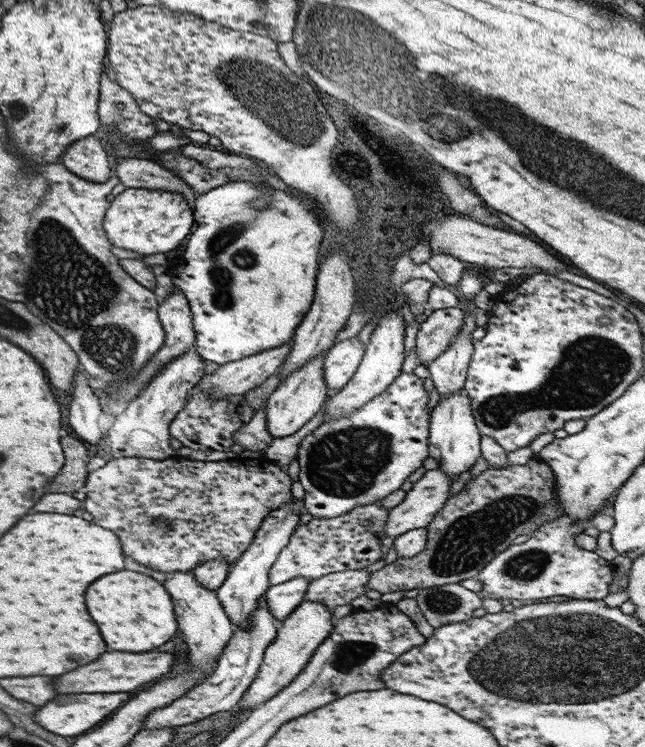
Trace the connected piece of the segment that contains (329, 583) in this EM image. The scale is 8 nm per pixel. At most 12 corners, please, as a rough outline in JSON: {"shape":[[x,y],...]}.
{"shape":[[334,572],[309,581],[304,600],[329,608],[364,594],[371,572]]}

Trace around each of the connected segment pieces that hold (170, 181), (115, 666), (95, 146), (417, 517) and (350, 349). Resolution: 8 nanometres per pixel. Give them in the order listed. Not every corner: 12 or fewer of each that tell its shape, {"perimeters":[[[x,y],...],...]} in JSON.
{"perimeters":[[[119,157],[125,188],[175,192],[193,212],[191,186],[141,157]],[[103,652],[53,678],[57,694],[129,692],[169,672],[170,652]],[[94,135],[71,142],[59,159],[89,182],[111,176]],[[427,470],[387,513],[395,538],[425,528],[448,500],[451,480]],[[358,336],[336,341],[321,368],[327,392],[347,384],[365,345]]]}

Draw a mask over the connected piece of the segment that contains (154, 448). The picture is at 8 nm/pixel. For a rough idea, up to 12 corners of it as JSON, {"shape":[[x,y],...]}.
{"shape":[[195,346],[167,362],[103,436],[107,451],[163,460],[169,424],[204,377]]}

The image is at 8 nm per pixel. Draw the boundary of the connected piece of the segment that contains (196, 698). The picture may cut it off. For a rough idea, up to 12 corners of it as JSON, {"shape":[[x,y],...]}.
{"shape":[[262,595],[211,674],[143,717],[141,730],[234,709],[277,623]]}

